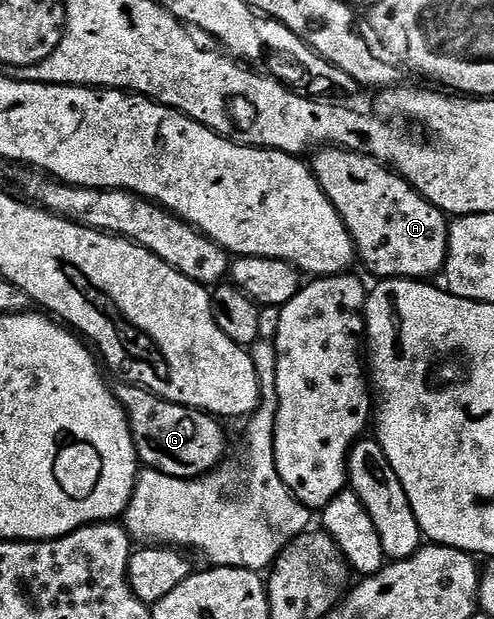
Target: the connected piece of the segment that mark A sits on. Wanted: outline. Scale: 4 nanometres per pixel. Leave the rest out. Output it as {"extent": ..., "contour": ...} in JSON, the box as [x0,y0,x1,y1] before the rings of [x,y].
{"extent":[309,147,449,279],"contour":[[[338,147],[320,148],[315,155],[309,168],[355,241],[361,265],[363,261],[379,279],[431,279],[434,273],[444,272],[449,221],[438,207],[430,205],[398,173],[373,157]]]}

